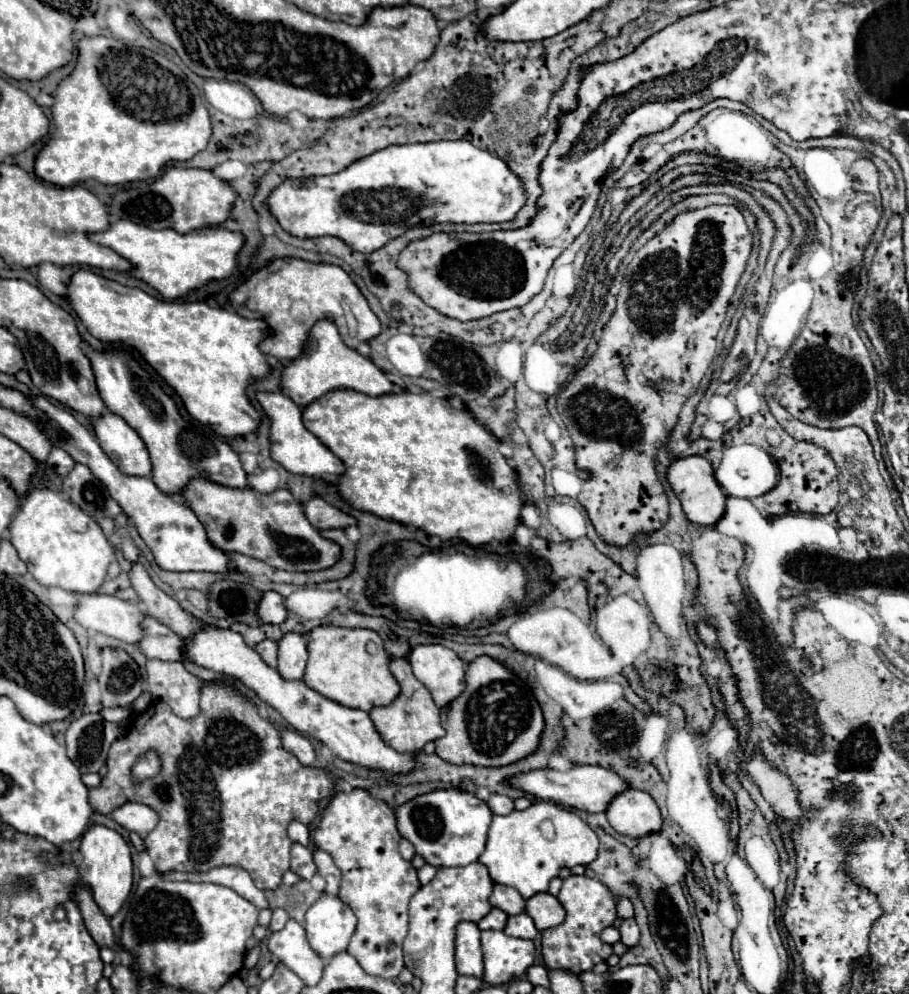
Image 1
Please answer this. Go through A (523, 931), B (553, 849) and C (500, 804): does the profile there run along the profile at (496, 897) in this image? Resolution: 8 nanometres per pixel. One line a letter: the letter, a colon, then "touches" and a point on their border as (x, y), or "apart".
A: touches (516, 914)
B: touches (512, 888)
C: apart

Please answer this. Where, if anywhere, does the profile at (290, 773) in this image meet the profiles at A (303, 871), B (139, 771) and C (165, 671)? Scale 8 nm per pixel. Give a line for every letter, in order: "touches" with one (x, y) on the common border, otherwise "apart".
A: touches (289, 856)
B: touches (142, 758)
C: touches (177, 714)

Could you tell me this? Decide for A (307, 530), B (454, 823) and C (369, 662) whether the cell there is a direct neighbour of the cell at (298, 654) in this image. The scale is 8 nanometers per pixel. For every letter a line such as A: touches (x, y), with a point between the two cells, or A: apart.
A: apart
B: apart
C: touches (307, 656)

